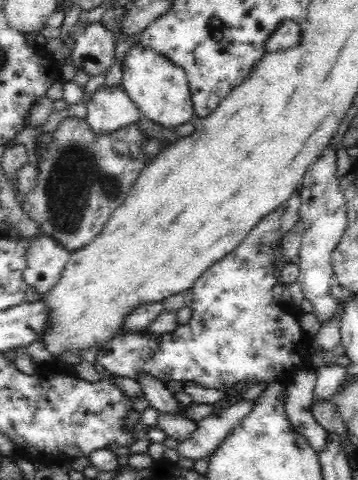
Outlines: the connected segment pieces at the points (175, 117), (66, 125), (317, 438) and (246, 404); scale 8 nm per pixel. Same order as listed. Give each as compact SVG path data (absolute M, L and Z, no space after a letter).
M135 44L128 48L128 52L122 58L120 85L141 115L164 128L174 129L181 126L190 122L194 115L185 70L159 54L155 48L143 44Z
M76 117L66 118L60 122L52 136L46 151L38 158L36 188L32 188L32 192L21 200L24 209L38 223L43 234L66 252L72 253L88 246L102 232L116 207L124 204L132 183L146 166L139 152L139 146L147 136L140 130L138 124L133 123L120 128L112 135L98 137L92 133L85 119Z
M312 368L298 372L296 376L285 383L288 398L283 403L286 415L294 429L300 431L306 437L306 441L318 452L326 444L328 432L317 425L310 409L316 380L316 370Z
M254 400L239 401L222 409L219 414L208 415L199 420L191 435L179 441L177 446L179 456L194 461L210 457L233 428L252 412L254 406L256 406Z

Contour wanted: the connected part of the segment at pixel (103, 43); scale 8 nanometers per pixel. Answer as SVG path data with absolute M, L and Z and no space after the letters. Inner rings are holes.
M78 22L70 36L74 41L72 50L76 70L84 70L88 76L104 76L116 62L116 41L101 22L83 28Z

